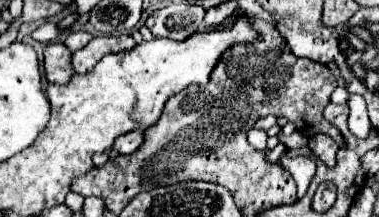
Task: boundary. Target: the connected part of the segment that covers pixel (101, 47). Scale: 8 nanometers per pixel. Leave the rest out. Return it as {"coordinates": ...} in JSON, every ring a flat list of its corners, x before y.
{"coordinates":[[97,36,93,38,85,48,77,50,73,56,71,56,71,64,73,64,73,70,83,74,87,72,89,68,93,68,105,54,117,54,117,52,129,52,135,48,135,40,131,36]]}

